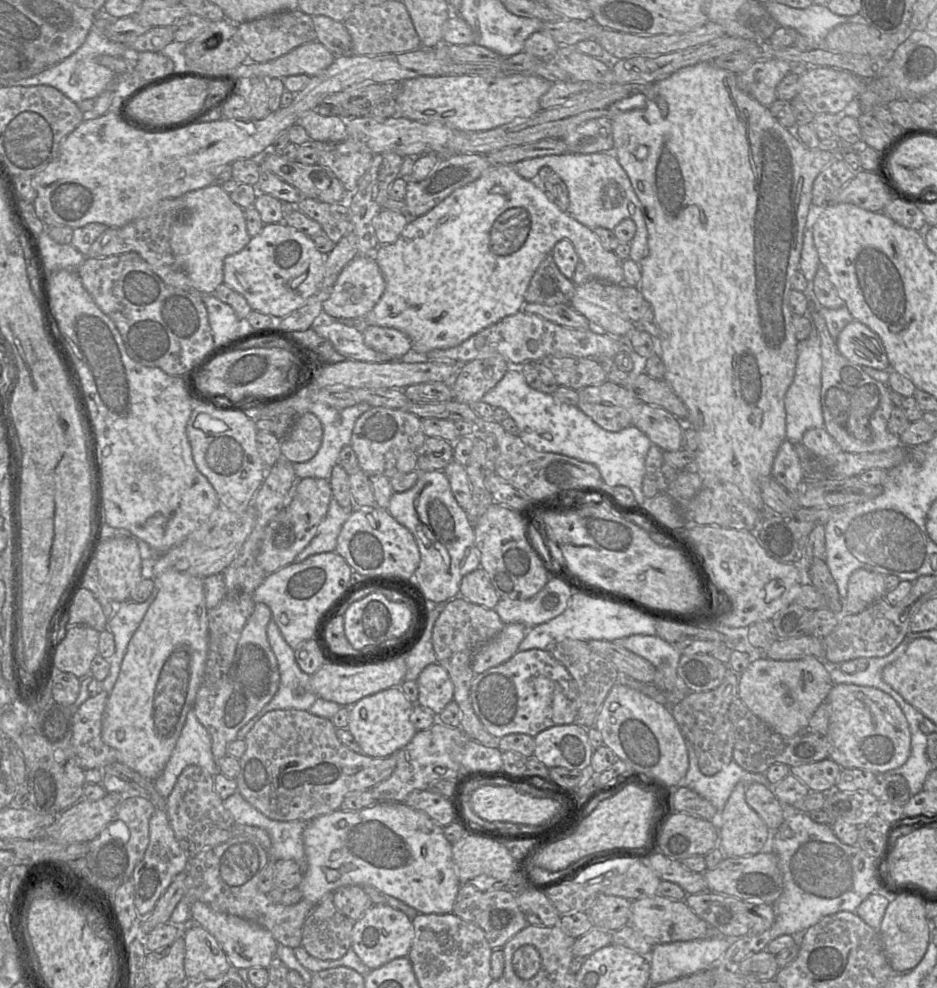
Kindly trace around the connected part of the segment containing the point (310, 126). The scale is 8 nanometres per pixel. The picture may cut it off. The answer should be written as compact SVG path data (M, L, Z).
M310 110L303 114L295 124L301 125L313 141L338 143L348 137L346 121L337 115L325 117Z

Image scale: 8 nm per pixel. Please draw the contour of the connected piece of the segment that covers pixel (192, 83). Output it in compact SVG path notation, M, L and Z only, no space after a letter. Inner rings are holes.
M197 78L175 79L171 82L139 92L128 99L123 113L130 119L145 125L157 125L186 119L204 103L207 83Z

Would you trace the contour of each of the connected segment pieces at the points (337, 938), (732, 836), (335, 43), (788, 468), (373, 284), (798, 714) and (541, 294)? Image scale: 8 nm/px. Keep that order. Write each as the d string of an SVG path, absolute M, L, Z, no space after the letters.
M327 895L307 915L301 946L317 959L340 959L351 948L353 924L336 908L332 895Z
M738 783L732 790L723 810L718 814L718 847L725 857L742 857L761 852L768 827L746 803L746 784Z
M312 16L316 41L326 47L335 57L350 56L352 39L343 22L326 16Z
M787 439L780 445L772 465L771 476L788 492L804 481L799 456Z
M357 255L341 271L329 298L323 302L323 311L335 318L363 319L381 298L385 285L374 256Z
M756 656L739 675L738 697L748 709L774 732L791 737L804 728L823 703L833 685L830 666L814 656L798 660L772 660Z
M550 253L532 276L525 300L547 306L570 304L575 287L571 279L560 272Z

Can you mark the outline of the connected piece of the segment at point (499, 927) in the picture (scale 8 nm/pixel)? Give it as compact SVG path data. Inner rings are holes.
M470 884L461 885L452 913L480 927L491 949L502 948L515 934L529 925L516 902L516 895L506 889L480 891Z

